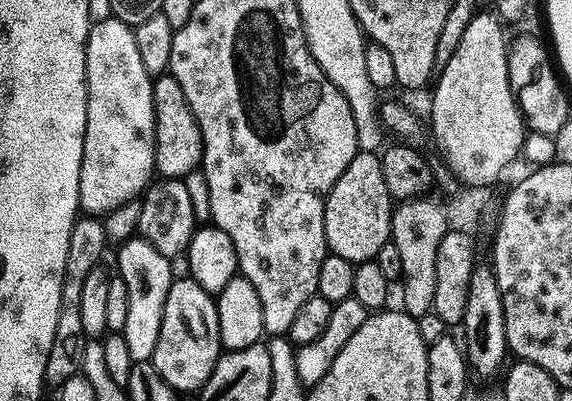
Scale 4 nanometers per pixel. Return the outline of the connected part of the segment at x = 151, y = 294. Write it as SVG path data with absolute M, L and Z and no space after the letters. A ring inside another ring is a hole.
M140 236L127 239L120 245L116 254L116 273L123 278L127 286L127 320L123 331L125 350L129 353L133 364L145 364L152 359L159 344L159 332L163 324L167 296L175 281L174 263L156 253L153 245Z

